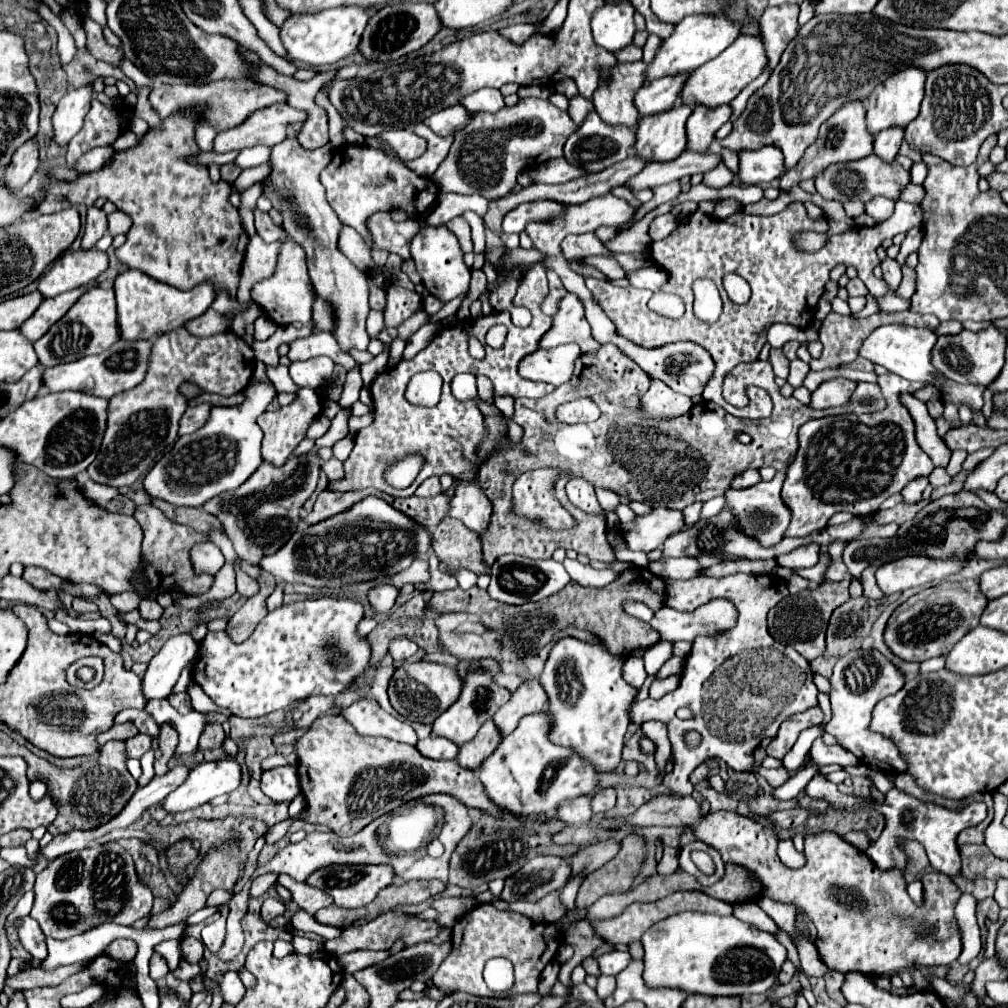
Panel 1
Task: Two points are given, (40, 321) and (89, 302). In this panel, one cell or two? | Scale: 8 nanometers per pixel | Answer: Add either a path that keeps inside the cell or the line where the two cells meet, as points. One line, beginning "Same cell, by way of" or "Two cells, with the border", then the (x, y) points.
Two cells, with the border (34, 343), (40, 340), (55, 322), (58, 322), (67, 314), (71, 306), (86, 292), (86, 288)

